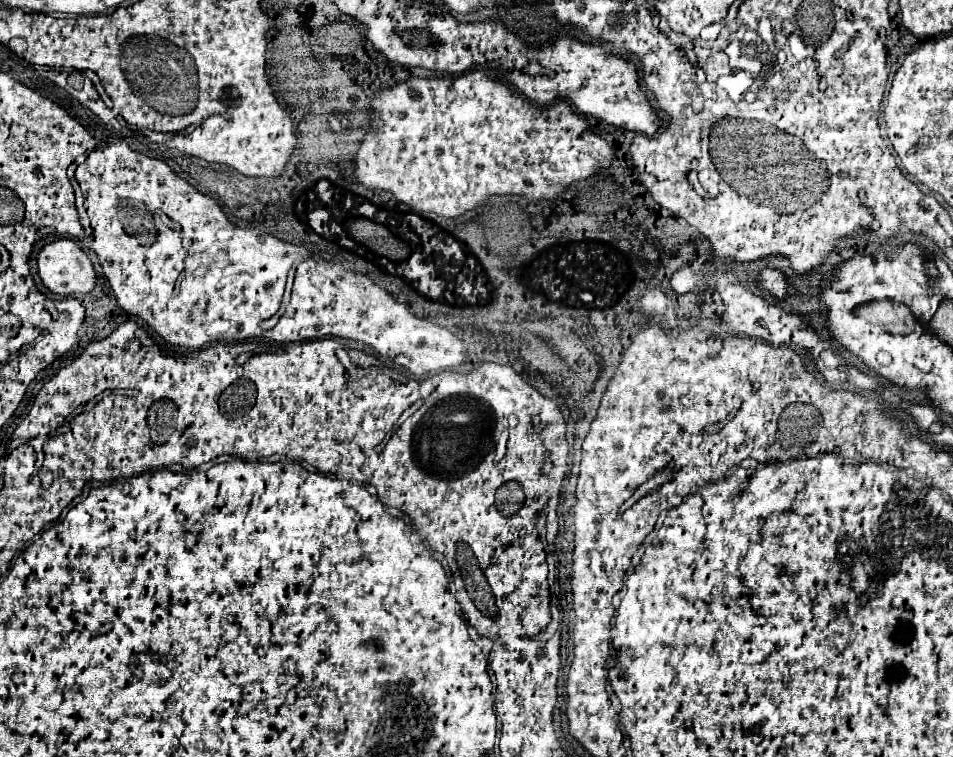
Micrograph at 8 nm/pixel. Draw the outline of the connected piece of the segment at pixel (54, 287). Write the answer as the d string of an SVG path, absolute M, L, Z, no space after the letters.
M59 238L43 246L37 256L43 284L63 298L89 294L95 288L95 270L87 254L69 238Z

